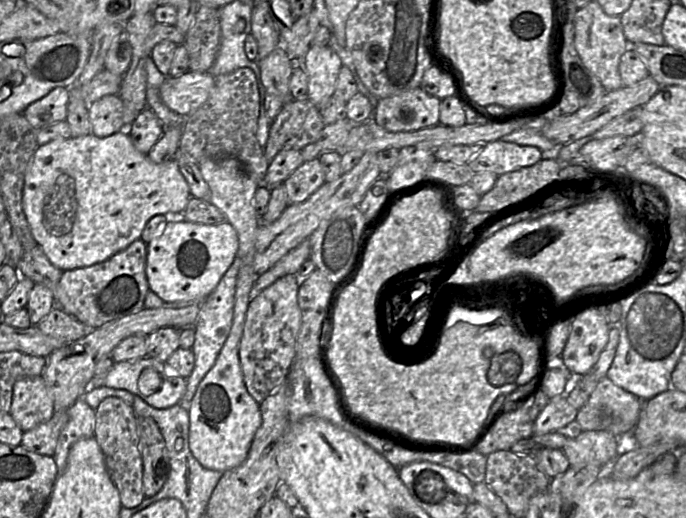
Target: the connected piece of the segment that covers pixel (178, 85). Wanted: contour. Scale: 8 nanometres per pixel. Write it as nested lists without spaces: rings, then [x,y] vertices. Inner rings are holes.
[[[187,71],[179,76],[167,76],[159,88],[161,101],[173,112],[188,116],[209,99],[215,86],[211,72]]]

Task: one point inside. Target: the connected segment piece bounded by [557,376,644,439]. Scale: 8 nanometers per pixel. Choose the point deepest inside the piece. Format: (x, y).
(610, 408)

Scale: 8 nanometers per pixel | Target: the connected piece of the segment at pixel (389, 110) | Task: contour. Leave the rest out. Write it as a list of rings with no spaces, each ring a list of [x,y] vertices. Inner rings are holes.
[[[421,87],[378,99],[374,120],[391,132],[414,131],[438,125],[440,102]]]

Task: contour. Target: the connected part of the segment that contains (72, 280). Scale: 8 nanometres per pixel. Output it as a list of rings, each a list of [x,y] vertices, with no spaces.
[[[137,239],[103,262],[64,271],[52,290],[53,308],[66,312],[94,329],[141,311],[145,296],[150,291],[145,273],[146,257],[147,243]]]

